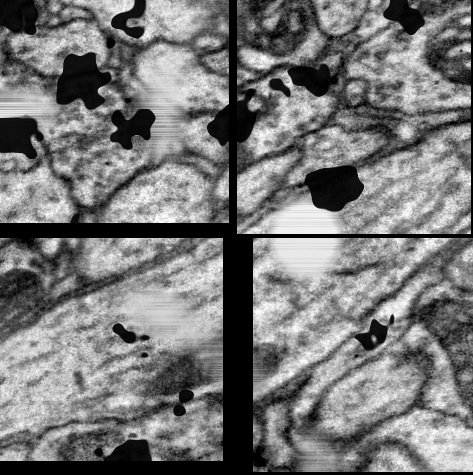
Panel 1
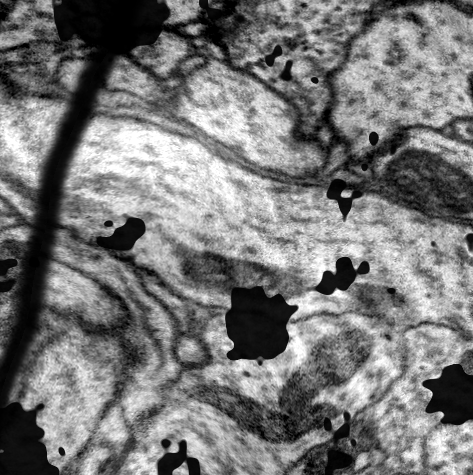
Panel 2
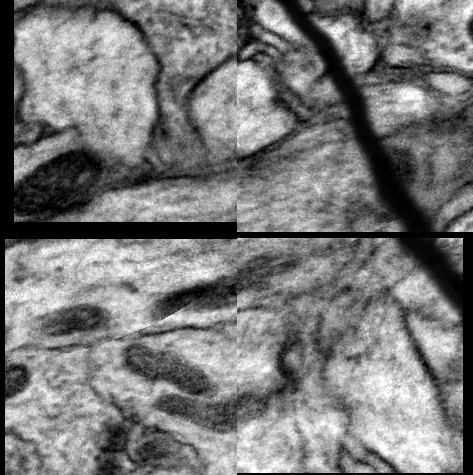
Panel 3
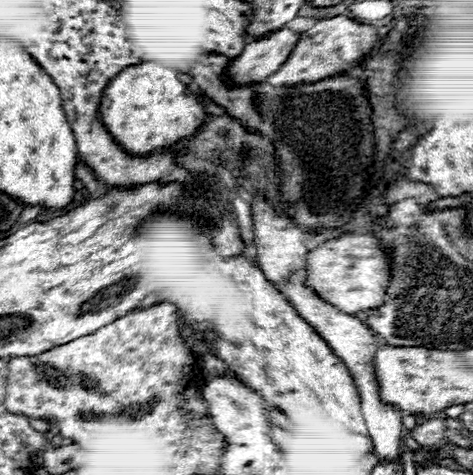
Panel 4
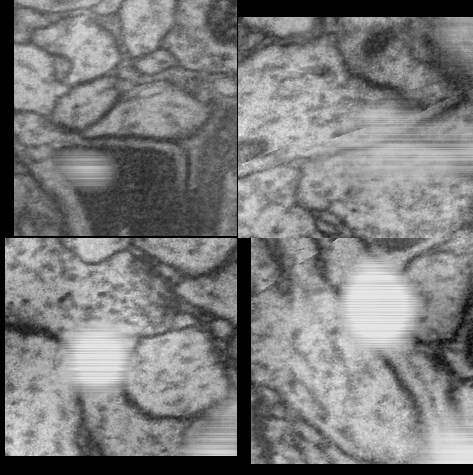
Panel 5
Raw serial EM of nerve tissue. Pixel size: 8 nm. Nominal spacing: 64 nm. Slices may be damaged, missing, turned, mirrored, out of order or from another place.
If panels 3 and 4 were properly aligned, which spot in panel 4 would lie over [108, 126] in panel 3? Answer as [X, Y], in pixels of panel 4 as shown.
[29, 161]

